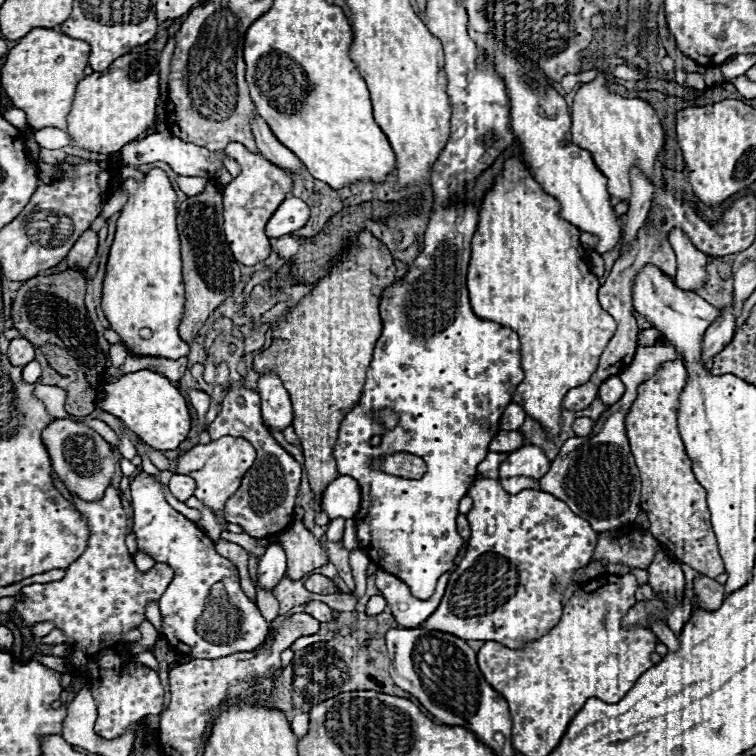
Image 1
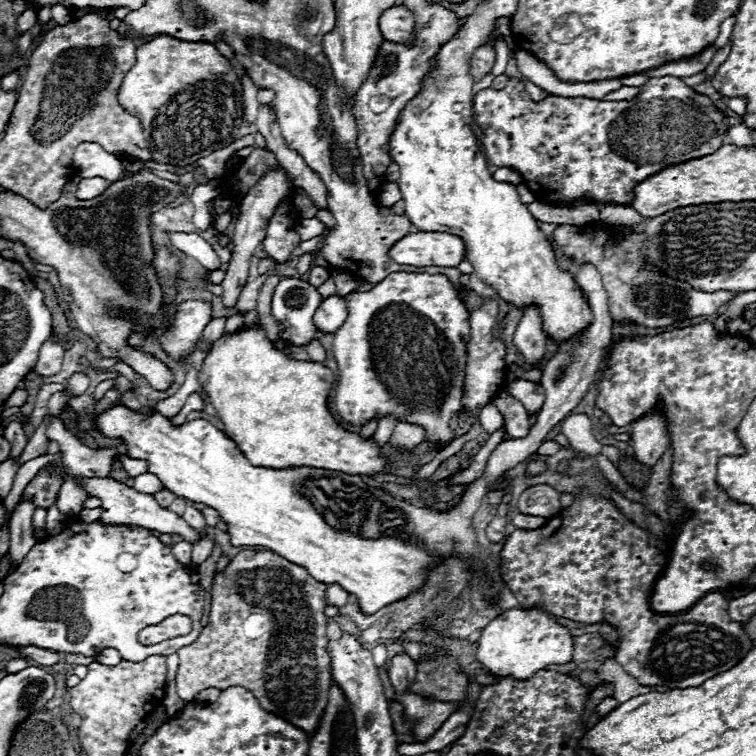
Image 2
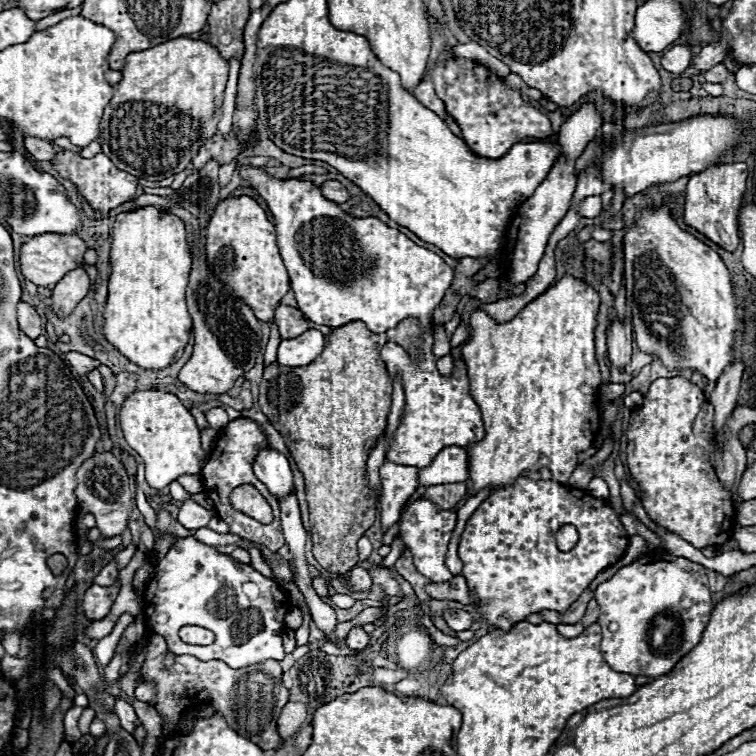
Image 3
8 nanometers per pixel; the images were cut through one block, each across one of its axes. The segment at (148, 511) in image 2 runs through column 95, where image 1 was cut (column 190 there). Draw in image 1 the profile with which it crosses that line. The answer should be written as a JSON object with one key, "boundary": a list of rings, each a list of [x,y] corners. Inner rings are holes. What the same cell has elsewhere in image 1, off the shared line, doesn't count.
{"boundary":[[[174,474],[174,476],[170,478],[170,482],[168,482],[168,488],[170,488],[170,492],[174,494],[174,498],[178,498],[180,502],[186,502],[186,500],[194,494],[196,484],[194,484],[192,478],[188,478],[188,476],[184,476],[184,474]]]}

